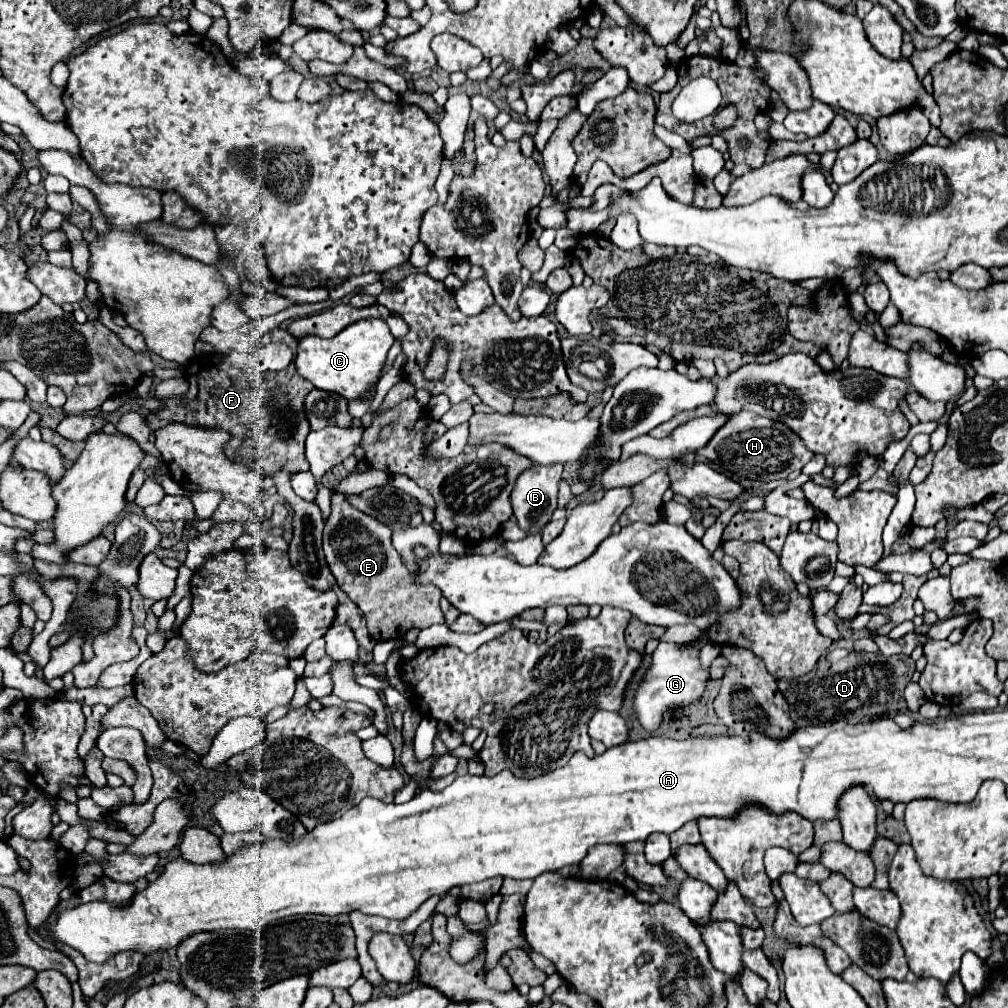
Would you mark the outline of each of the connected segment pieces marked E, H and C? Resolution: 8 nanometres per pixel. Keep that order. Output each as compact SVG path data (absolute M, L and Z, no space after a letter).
M344 493L332 495L332 515L324 525L324 553L332 575L342 591L362 609L368 633L374 641L402 639L410 629L426 629L434 623L444 623L440 611L442 593L428 585L416 585L410 573L392 547L392 531L374 517L352 507Z
M742 411L730 417L730 421L718 429L714 441L710 441L706 449L700 449L698 455L720 465L730 475L762 483L786 479L792 471L800 471L814 457L814 453L802 445L802 439L792 429L788 429L788 425L760 417L752 411Z
M360 319L348 325L338 337L322 339L322 337L304 337L300 339L296 353L296 369L308 379L316 389L332 391L348 401L364 399L370 387L374 387L382 375L382 369L388 359L388 351L392 347L392 333L382 319Z

